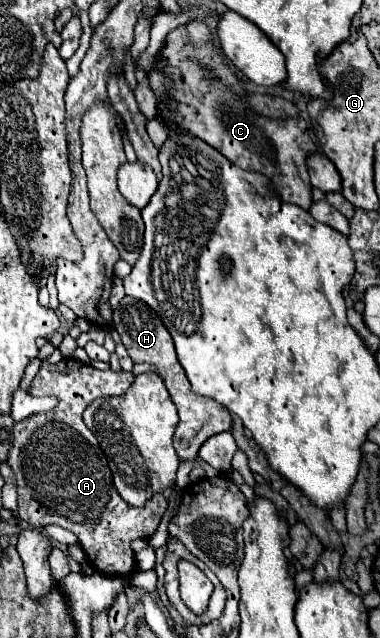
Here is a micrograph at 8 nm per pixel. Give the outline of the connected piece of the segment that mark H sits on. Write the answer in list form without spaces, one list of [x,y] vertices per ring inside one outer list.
[[[126,295],[120,301],[120,305],[114,309],[114,329],[120,333],[122,343],[124,343],[126,351],[134,363],[156,365],[156,369],[158,369],[160,377],[164,379],[166,389],[168,389],[168,393],[178,409],[178,415],[180,415],[180,423],[178,423],[176,433],[174,433],[174,449],[176,449],[180,461],[194,461],[200,445],[208,437],[222,433],[222,431],[228,431],[232,427],[232,415],[226,411],[226,407],[218,405],[218,401],[212,401],[212,399],[202,397],[202,395],[192,391],[190,381],[186,379],[182,365],[176,359],[174,343],[172,343],[168,329],[164,327],[160,317],[150,307],[146,307],[146,303]]]

